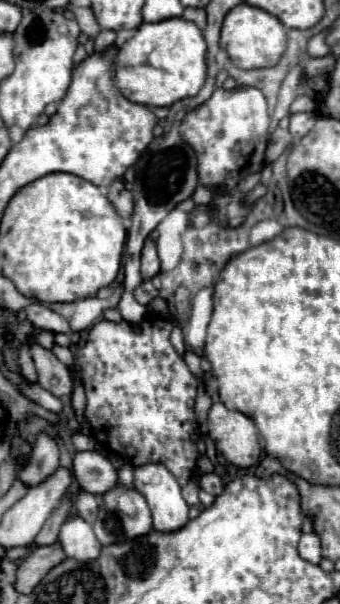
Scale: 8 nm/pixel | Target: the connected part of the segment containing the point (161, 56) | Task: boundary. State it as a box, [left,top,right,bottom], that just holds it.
[117,18,207,106]

